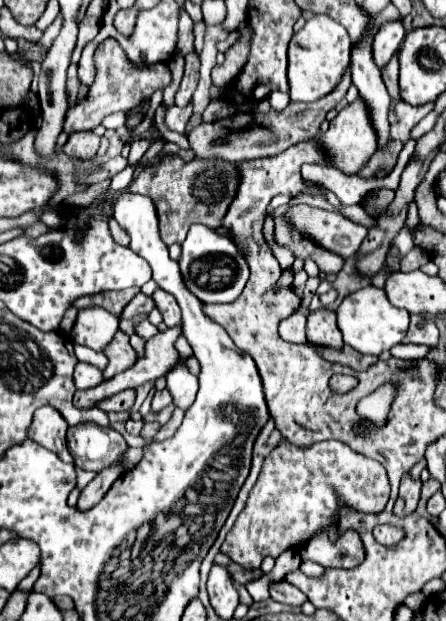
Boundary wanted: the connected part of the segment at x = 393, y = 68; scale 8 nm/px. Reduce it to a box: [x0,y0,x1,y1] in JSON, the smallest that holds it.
[382,54,400,98]

